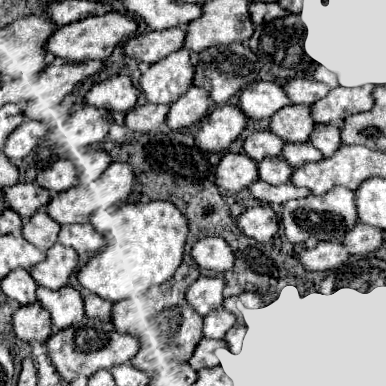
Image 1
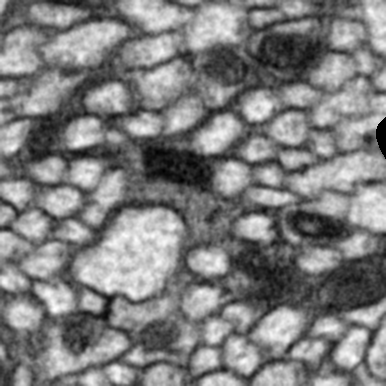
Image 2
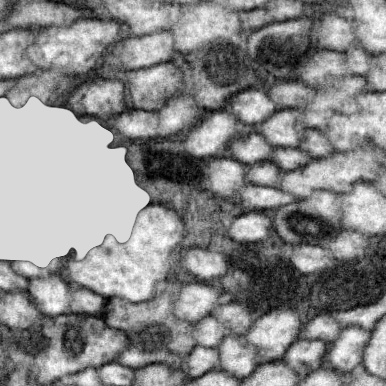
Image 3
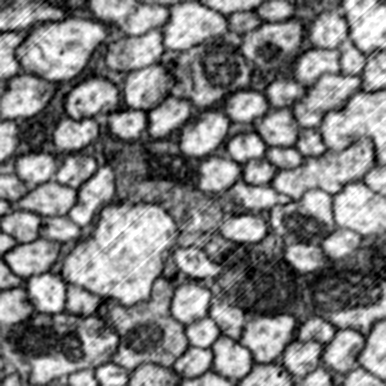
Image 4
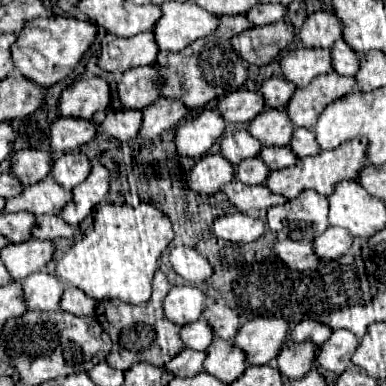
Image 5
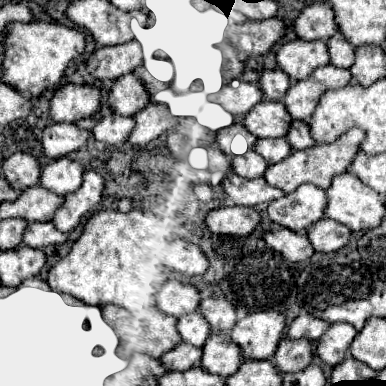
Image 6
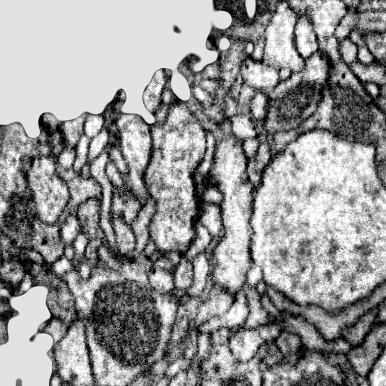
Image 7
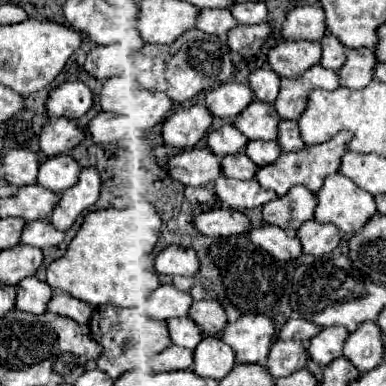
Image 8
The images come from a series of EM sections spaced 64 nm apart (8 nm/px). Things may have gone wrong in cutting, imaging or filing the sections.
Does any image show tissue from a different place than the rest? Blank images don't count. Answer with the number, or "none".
7

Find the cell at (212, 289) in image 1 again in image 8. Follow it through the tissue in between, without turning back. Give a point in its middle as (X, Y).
(169, 303)

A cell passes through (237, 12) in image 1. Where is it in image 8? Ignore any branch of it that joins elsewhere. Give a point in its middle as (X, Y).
(162, 19)

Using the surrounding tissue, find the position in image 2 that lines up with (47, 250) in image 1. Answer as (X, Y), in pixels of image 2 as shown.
(44, 245)

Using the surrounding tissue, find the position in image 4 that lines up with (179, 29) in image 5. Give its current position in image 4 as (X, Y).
(179, 29)

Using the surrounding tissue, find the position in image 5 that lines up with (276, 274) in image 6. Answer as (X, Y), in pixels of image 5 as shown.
(273, 281)

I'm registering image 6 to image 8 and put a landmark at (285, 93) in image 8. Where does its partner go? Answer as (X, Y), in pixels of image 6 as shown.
(288, 91)

